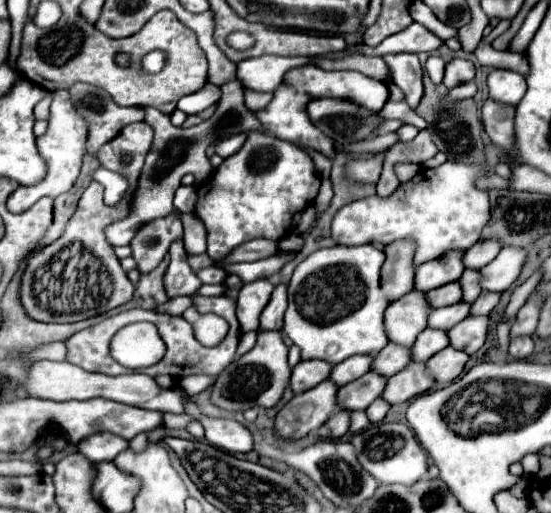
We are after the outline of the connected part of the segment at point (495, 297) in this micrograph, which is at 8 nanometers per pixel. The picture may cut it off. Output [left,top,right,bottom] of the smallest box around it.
[471,291,501,315]

